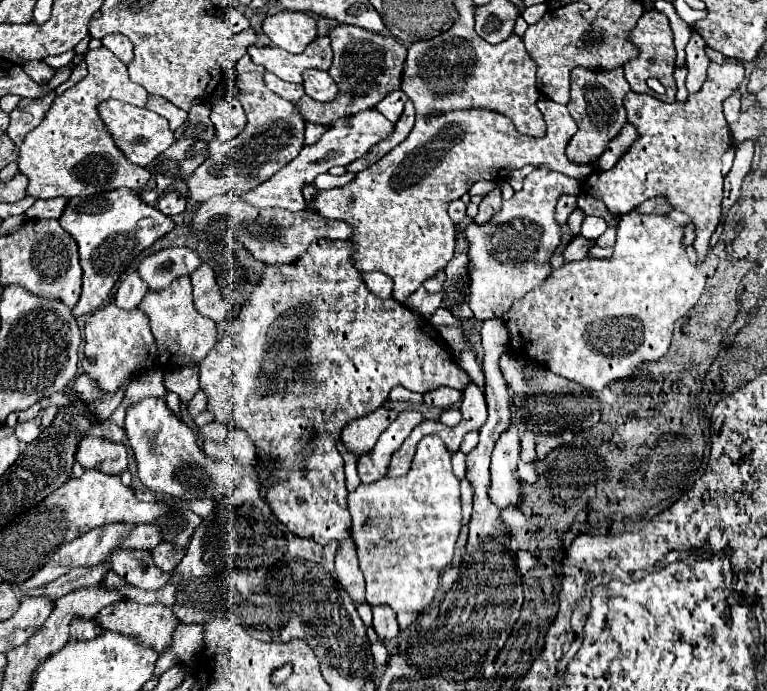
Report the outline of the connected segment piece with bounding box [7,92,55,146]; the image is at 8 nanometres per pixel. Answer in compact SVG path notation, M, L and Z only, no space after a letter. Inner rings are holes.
M49 92L45 98L22 99L25 99L25 108L15 108L15 110L9 114L11 122L9 122L9 128L7 128L7 136L11 138L11 142L13 142L15 146L19 146L19 144L23 142L23 138L25 138L33 128L37 128L37 126L43 122L43 118L45 118L51 102L55 100L55 94Z

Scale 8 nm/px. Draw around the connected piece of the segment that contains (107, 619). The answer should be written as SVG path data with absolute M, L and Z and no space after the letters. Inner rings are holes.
M121 600L111 606L105 606L97 614L95 622L99 624L101 630L127 634L127 636L135 638L139 644L143 644L145 648L155 650L157 654L163 654L173 644L173 632L179 626L179 620L177 620L177 616L173 616L171 608L167 608L163 604L137 604L133 600Z

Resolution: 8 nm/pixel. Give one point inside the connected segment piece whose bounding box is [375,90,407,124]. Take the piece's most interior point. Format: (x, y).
(391, 106)

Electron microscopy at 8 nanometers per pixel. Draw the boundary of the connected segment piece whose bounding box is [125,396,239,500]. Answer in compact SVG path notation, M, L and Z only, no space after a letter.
M143 398L137 404L127 406L127 414L125 414L125 432L127 432L127 440L129 446L135 452L135 460L137 460L137 474L139 480L161 494L169 494L173 498L217 498L219 488L223 484L229 486L237 486L237 478L239 478L239 464L231 458L231 462L213 462L211 458L205 456L205 452L201 452L201 448L197 446L197 438L195 434L179 420L179 416L175 416L165 398Z

